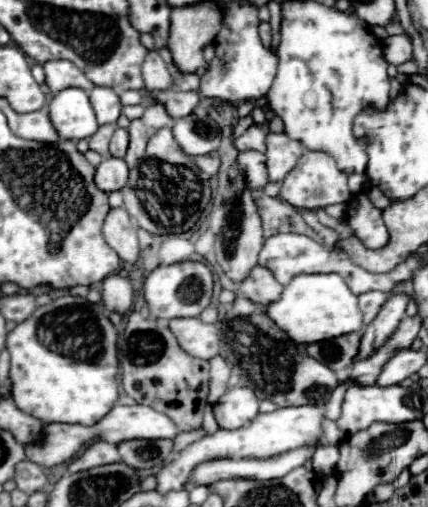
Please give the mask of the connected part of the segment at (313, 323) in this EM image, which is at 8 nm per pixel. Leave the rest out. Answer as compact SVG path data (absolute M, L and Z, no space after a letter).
M297 275L285 289L277 303L267 307L267 315L293 339L295 343L317 343L325 339L335 339L345 333L361 331L365 327L363 313L357 305L357 295L347 287L347 283L337 275Z

